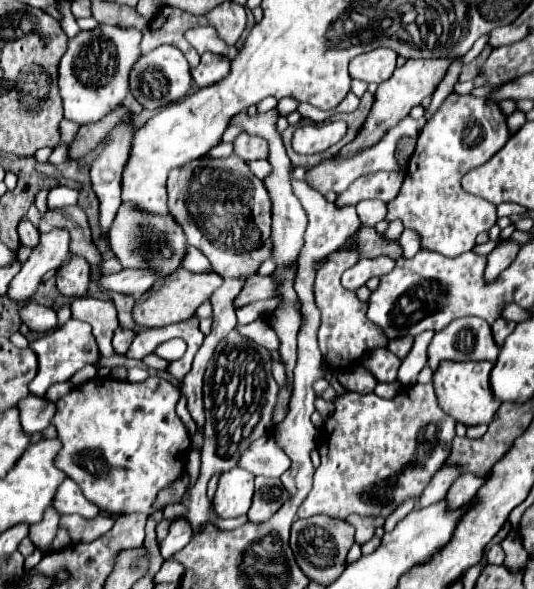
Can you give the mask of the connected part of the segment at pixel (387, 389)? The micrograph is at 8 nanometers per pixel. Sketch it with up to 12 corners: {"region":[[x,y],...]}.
{"region":[[400,380],[378,384],[374,392],[380,398],[394,398],[402,388]]}

